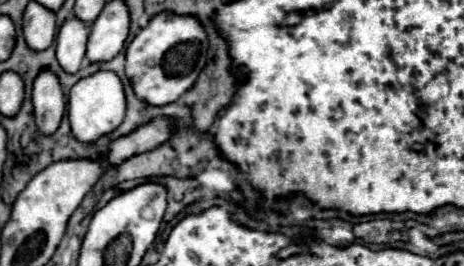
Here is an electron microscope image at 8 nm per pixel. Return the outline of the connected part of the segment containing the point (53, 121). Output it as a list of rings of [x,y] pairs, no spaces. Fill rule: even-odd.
[[[43,69],[33,83],[33,107],[39,131],[45,135],[55,133],[65,113],[65,95],[57,75],[49,69]]]

